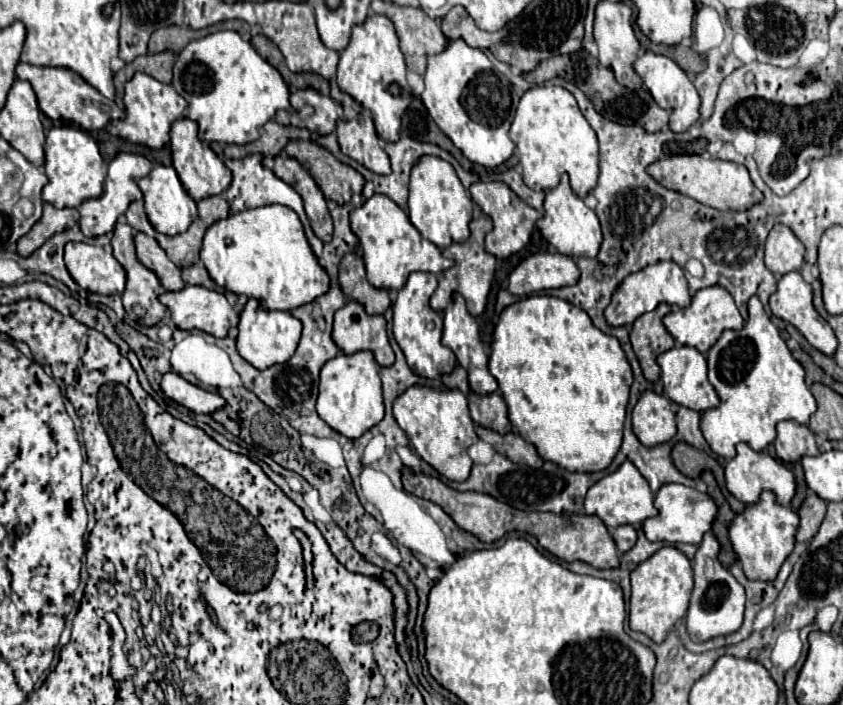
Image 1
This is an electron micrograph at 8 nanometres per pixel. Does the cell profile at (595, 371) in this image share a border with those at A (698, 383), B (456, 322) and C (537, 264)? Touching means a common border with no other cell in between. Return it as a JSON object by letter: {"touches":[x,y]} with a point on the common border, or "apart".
{"A":"apart","B":{"touches":[495,379]},"C":{"touches":[531,294]}}

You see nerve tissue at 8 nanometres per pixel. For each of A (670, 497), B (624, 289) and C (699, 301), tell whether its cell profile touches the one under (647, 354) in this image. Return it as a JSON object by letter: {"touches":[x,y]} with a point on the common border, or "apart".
{"A":"apart","B":{"touches":[652,310]},"C":{"touches":[667,328]}}

